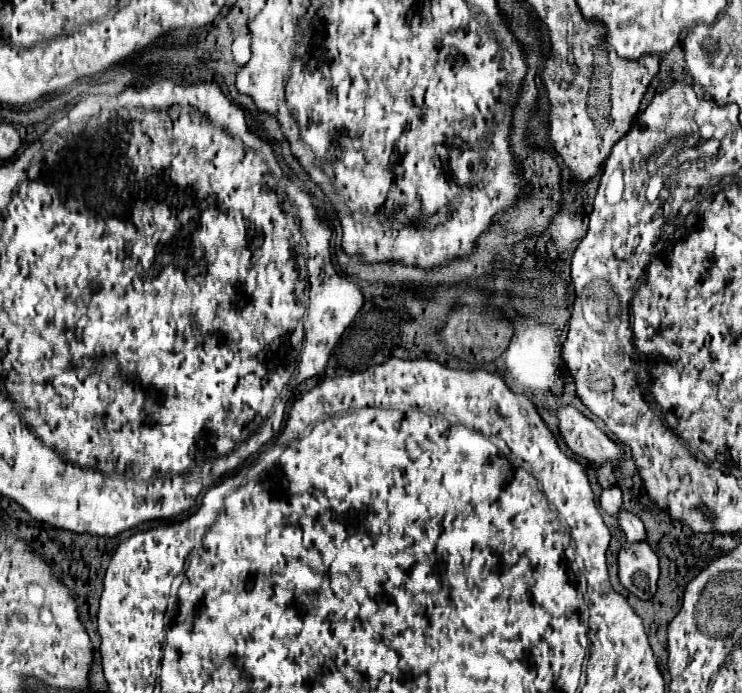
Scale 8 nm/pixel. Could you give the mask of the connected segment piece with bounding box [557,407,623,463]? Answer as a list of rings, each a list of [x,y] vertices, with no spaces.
[[[561,407],[557,411],[559,429],[565,437],[565,443],[585,459],[593,463],[619,463],[623,459],[623,447],[611,441],[603,431],[595,427],[595,423],[583,417],[575,407]]]

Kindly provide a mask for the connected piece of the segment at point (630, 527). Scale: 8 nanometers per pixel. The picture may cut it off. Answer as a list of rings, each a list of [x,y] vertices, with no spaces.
[[[623,511],[623,513],[619,513],[619,525],[621,525],[621,529],[625,531],[629,543],[647,541],[647,531],[645,531],[645,527],[643,527],[643,523],[641,523],[639,517]]]

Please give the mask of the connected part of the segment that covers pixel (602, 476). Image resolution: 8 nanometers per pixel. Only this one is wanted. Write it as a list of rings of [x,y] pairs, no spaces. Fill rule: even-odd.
[[[603,463],[599,467],[599,483],[603,489],[609,489],[611,485],[617,485],[617,477],[615,477],[615,467],[611,463]]]

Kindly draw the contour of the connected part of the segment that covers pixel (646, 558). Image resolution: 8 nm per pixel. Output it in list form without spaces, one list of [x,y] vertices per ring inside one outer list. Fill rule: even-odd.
[[[647,543],[623,545],[619,551],[619,579],[639,599],[651,599],[657,593],[659,559]]]

